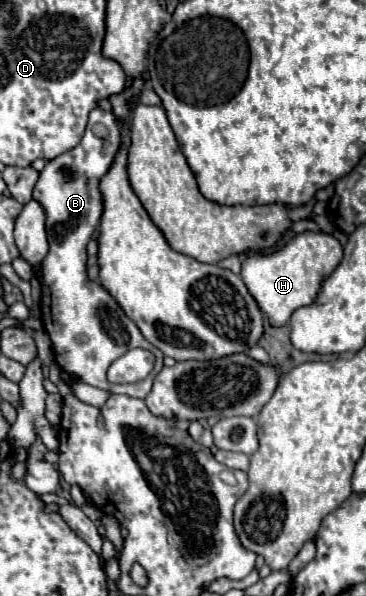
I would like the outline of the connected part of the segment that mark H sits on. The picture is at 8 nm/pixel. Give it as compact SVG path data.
M303 232L275 252L251 254L241 264L241 278L269 324L279 328L289 324L289 316L297 308L309 306L313 304L313 300L317 300L321 282L337 268L341 256L343 248L333 236L325 232Z

